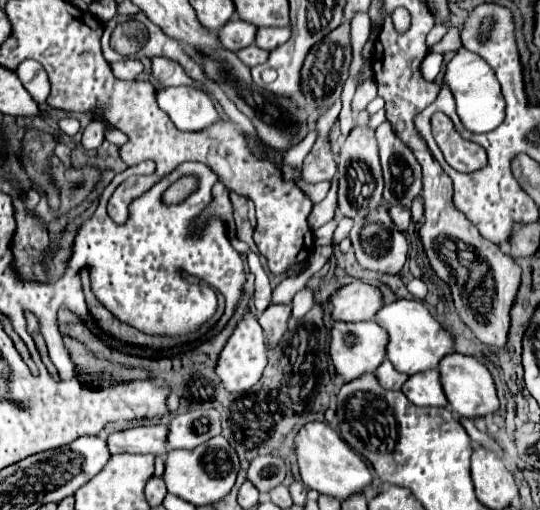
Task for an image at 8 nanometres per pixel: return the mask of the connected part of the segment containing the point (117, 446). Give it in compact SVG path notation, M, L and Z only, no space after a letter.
M153 425L153 427L133 427L125 431L111 433L107 437L109 453L151 453L163 455L169 449L165 447L167 425Z

